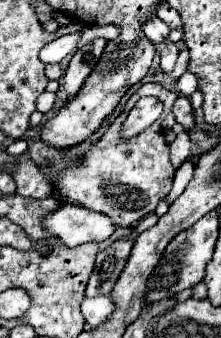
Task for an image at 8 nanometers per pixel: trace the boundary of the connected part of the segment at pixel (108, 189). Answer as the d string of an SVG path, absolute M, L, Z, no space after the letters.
M142 83L138 87L138 91L128 99L122 113L114 119L114 123L110 123L108 131L84 151L82 159L72 161L66 169L60 169L60 171L52 171L54 165L50 165L50 163L40 165L40 169L50 179L54 193L58 193L60 199L80 203L82 207L104 213L112 219L112 223L116 227L130 227L132 223L140 221L144 215L154 213L158 201L164 195L168 195L170 187L172 187L174 167L168 159L168 143L160 129L162 119L154 121L146 131L142 131L138 137L134 137L130 141L120 141L120 137L118 137L120 123L125 121L135 102L144 95L158 97L164 105L164 111L172 111L172 105L178 97L174 91L170 91L158 83Z

